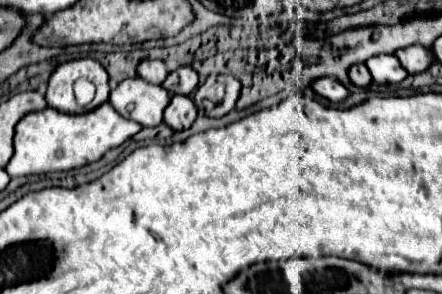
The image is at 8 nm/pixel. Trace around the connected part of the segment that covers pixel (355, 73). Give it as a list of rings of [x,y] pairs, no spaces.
[[[353,65],[349,69],[349,79],[357,85],[357,87],[367,87],[371,83],[371,75],[367,71],[365,65]]]

